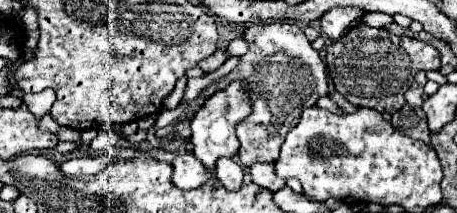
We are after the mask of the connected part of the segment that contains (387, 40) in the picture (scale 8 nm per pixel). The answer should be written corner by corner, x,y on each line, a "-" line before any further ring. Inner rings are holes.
358,26
326,48
326,64
334,88
354,106
370,106
380,112
394,112
406,104
404,92
410,88
418,70
438,70
440,54
434,46
390,34
384,28

